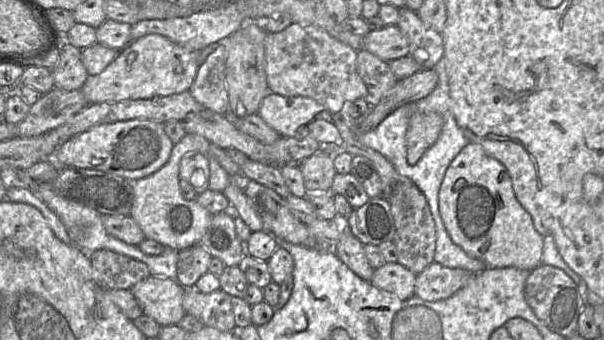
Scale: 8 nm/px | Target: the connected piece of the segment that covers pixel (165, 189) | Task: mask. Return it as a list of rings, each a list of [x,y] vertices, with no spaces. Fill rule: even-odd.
[[[186,133],[174,145],[167,163],[155,173],[137,180],[133,180],[132,188],[134,201],[130,216],[142,229],[145,238],[153,239],[171,249],[181,251],[200,244],[206,233],[213,214],[194,200],[187,200],[182,196],[179,181],[180,160],[188,153],[208,153],[211,143],[203,136]]]

